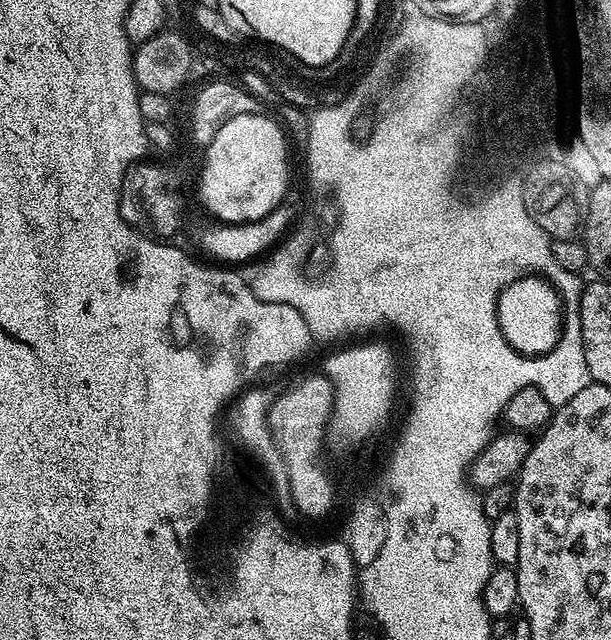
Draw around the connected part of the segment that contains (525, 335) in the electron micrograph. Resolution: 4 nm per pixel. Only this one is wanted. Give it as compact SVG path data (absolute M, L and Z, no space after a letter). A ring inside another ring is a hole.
M536 275L520 277L500 293L496 317L508 345L525 356L543 356L552 350L563 329L563 308L559 294L545 279Z

